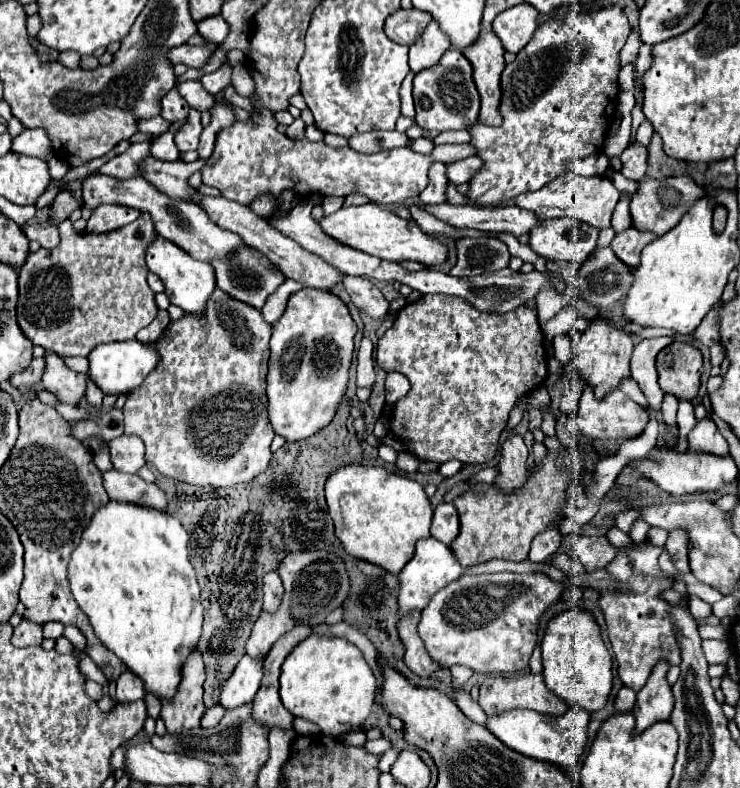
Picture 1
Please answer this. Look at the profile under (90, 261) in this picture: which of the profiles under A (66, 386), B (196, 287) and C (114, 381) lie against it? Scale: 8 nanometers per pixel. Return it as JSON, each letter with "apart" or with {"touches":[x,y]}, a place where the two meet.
{"A":{"touches":[54,353]},"B":{"touches":[144,253]},"C":{"touches":[109,342]}}

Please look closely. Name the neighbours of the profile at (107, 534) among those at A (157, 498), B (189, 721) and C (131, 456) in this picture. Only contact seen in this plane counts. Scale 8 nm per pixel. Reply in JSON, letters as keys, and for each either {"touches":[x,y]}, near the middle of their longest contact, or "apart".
{"A":{"touches":[137,504]},"B":{"touches":[180,676]},"C":"apart"}

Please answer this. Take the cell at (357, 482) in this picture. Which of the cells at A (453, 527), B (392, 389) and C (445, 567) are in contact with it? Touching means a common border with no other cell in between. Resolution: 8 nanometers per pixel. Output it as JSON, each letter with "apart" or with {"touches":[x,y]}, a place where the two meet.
{"A":{"touches":[430,523]},"B":"apart","C":{"touches":[413,553]}}

